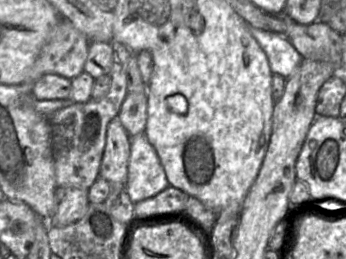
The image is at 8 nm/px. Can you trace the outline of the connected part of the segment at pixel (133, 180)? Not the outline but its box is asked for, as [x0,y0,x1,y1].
[126,134,169,204]

